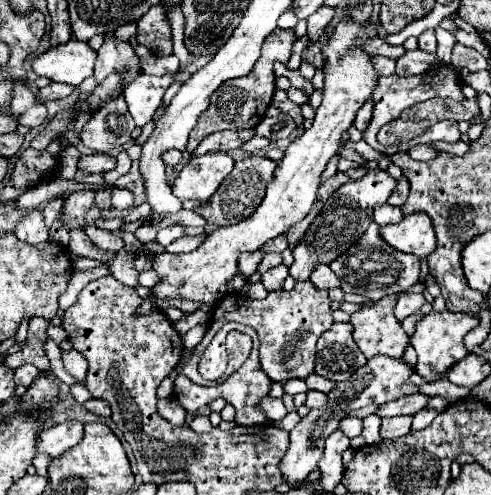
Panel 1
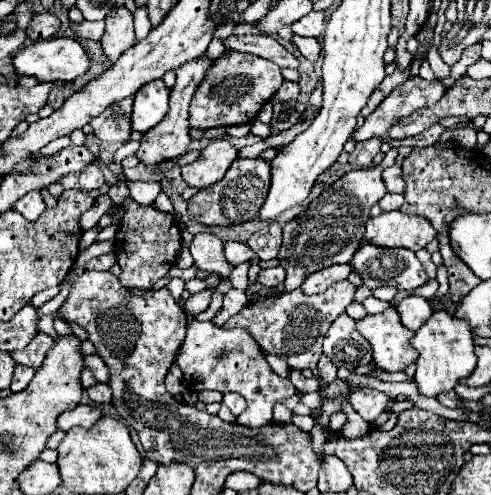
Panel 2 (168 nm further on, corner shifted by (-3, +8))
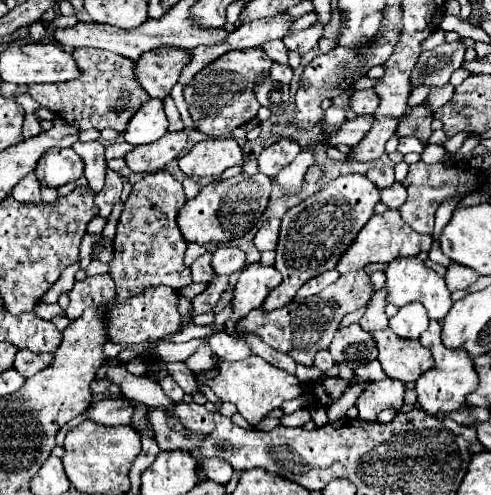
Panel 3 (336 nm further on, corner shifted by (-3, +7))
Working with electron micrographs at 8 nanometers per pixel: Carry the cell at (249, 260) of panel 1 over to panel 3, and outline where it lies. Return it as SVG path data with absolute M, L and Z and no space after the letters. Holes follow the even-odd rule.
M217 247L213 253L213 269L219 275L233 275L245 267L245 253L239 247Z

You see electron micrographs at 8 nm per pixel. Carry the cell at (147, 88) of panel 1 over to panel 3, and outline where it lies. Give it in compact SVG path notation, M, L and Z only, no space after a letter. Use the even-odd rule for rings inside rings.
M149 99L129 121L123 139L131 145L145 145L161 139L167 133L167 117L163 113L163 101Z

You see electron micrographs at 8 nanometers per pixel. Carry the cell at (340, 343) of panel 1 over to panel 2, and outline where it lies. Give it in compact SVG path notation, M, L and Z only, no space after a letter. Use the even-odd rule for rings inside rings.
M341 314L331 324L323 340L323 354L331 356L331 362L347 370L355 370L373 362L371 344L357 332L355 320L347 314Z

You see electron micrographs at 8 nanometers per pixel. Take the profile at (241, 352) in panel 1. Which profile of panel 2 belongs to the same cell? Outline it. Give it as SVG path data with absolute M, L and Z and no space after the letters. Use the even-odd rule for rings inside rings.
M341 280L327 288L323 294L313 294L307 296L299 288L295 292L279 294L275 298L265 298L255 304L247 304L239 314L229 318L223 325L223 328L231 330L233 324L243 324L245 330L255 338L255 342L271 354L277 354L279 358L285 358L285 362L291 368L317 368L321 352L321 344L325 338L325 332L333 324L337 316L345 312L345 308L355 300L355 290L349 280Z

